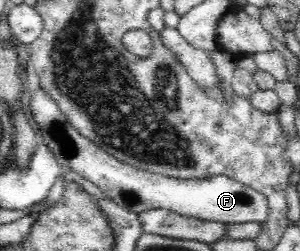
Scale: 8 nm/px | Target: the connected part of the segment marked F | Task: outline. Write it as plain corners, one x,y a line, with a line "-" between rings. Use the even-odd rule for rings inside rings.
37,88
31,92
31,110
39,124
39,138
61,166
70,166
72,170
93,182
99,190
103,190
111,201
133,212
143,212
151,208
170,210
181,216
200,218
205,221
226,222
237,224
243,222
265,222
269,214
268,201
264,194
254,188
231,180
224,174
211,174
204,178
171,178
155,174
137,167
125,164
107,153
94,142
85,138
75,127
69,124
61,114
57,103

